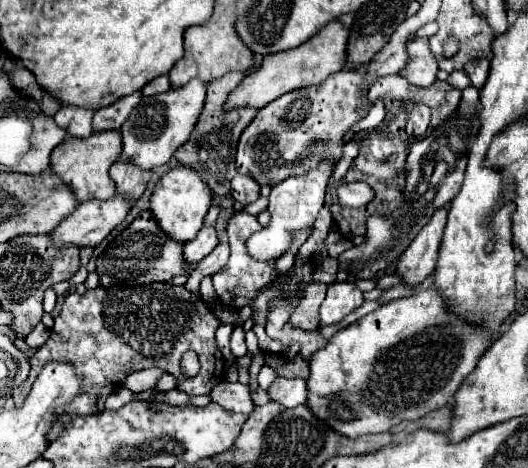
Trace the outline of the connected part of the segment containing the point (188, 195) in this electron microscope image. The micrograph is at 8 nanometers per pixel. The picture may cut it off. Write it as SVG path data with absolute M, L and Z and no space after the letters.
M179 165L179 167L173 167L169 173L165 173L159 179L159 183L151 195L149 209L153 211L153 215L157 215L159 227L163 227L173 239L187 243L187 241L195 239L195 235L203 227L203 221L207 217L211 201L213 201L213 191L199 177L199 173L187 165Z

